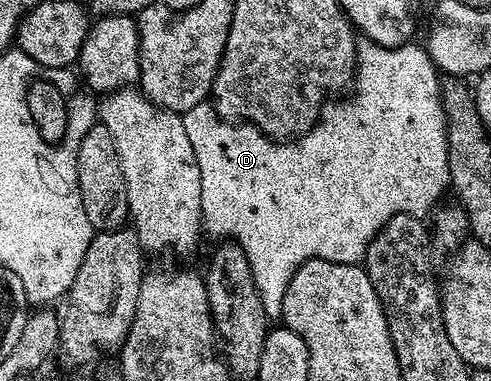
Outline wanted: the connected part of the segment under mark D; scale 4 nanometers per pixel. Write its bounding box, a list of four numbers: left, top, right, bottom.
[182,41,451,321]

